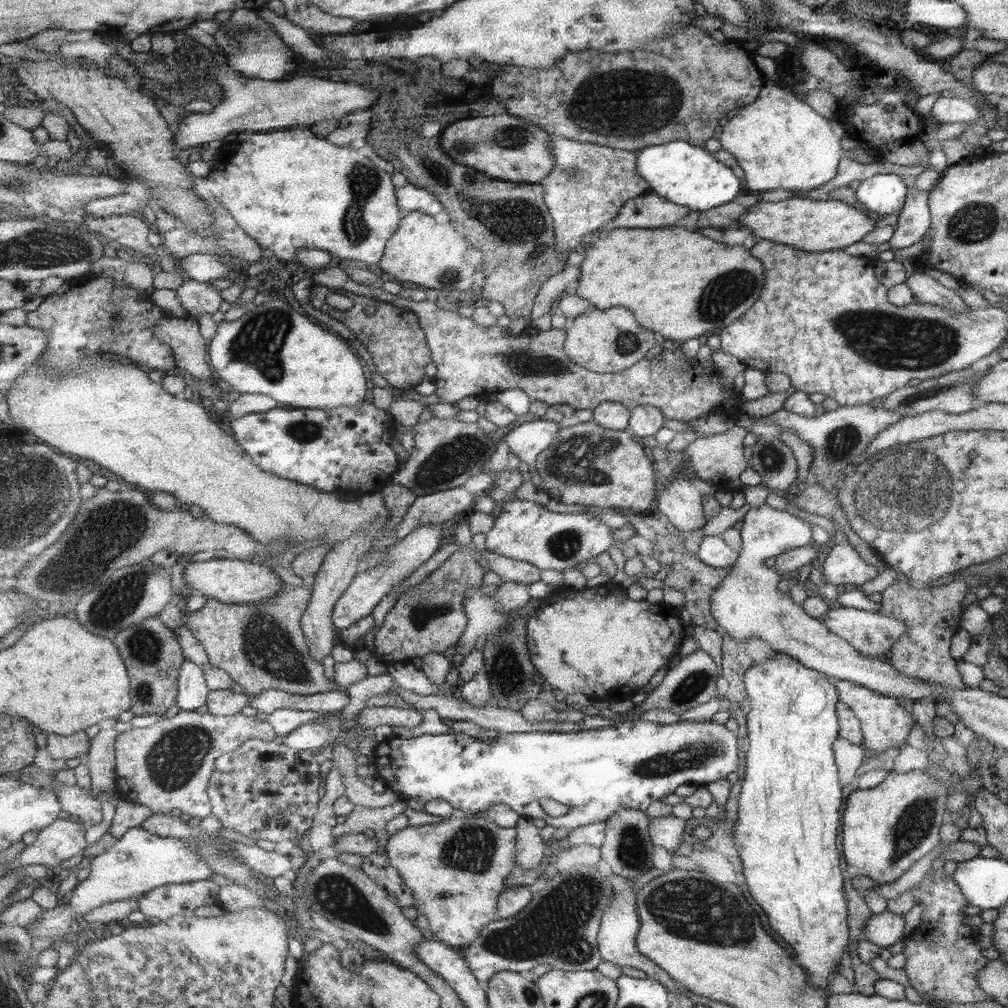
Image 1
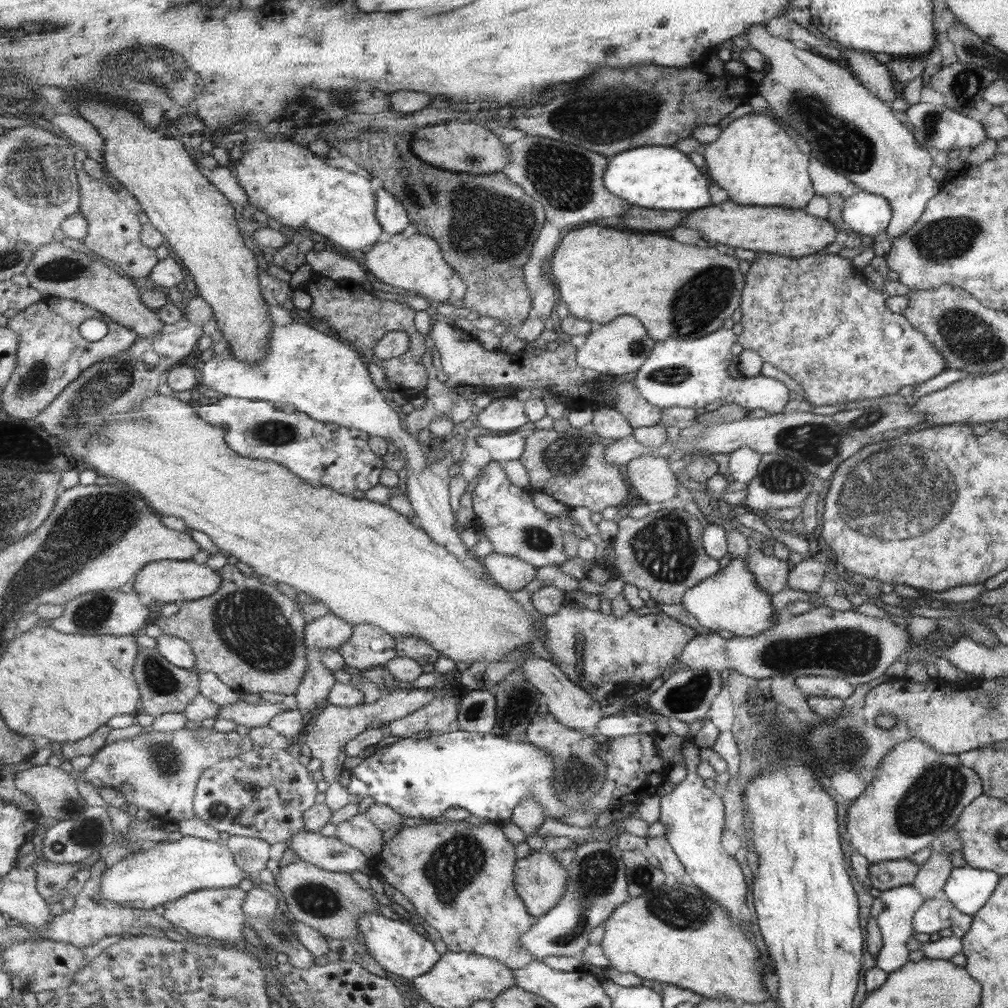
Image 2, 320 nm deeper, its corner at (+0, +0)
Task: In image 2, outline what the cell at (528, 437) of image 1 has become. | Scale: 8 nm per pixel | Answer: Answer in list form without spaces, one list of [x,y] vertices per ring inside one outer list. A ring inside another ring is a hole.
[[[526,431],[515,433],[492,433],[491,435],[481,435],[475,442],[485,448],[491,456],[491,460],[501,463],[509,460],[520,460],[525,452]]]

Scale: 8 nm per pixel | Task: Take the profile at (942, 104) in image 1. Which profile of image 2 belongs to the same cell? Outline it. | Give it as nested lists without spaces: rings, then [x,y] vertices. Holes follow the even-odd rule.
[[[913,104],[913,106],[908,106],[902,116],[907,120],[907,124],[913,127],[912,134],[915,136],[915,141],[922,143],[928,154],[931,154],[931,158],[935,156],[937,150],[957,153],[960,148],[973,148],[986,139],[980,122],[955,113],[944,105]]]

